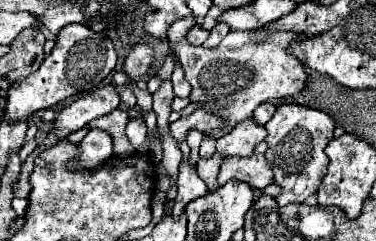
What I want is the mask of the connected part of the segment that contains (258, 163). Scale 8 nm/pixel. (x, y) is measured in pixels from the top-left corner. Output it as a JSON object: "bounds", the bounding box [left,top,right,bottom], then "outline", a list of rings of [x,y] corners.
{"bounds":[217,153,273,189],"outline":[[[253,153],[251,157],[223,157],[217,181],[225,185],[229,179],[243,181],[253,189],[263,189],[273,183],[273,171],[265,155]]]}

